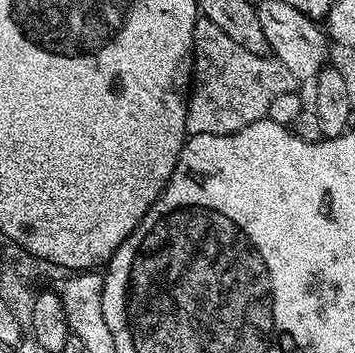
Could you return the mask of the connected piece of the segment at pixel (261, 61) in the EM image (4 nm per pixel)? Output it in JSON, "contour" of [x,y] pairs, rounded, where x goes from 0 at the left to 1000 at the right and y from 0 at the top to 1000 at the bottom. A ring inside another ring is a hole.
{"contour":[[[558,48],[541,91],[544,207],[527,283],[524,377],[639,382],[755,331],[766,283],[806,261],[834,263],[848,227],[780,164],[699,147],[594,57]]]}

